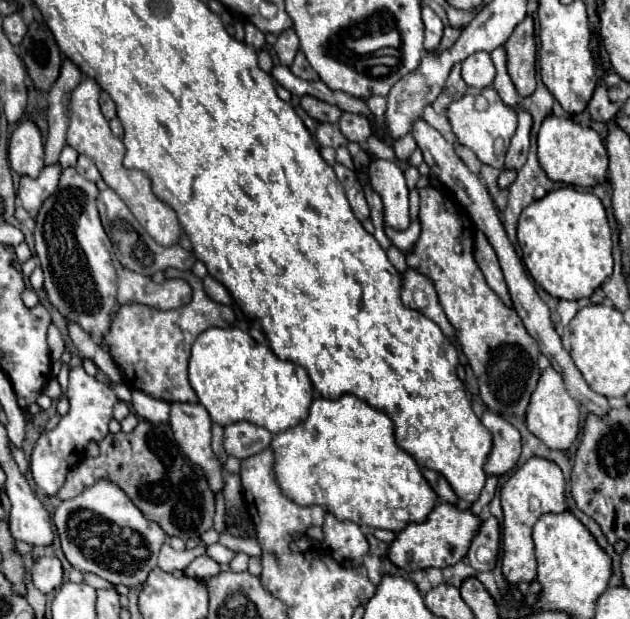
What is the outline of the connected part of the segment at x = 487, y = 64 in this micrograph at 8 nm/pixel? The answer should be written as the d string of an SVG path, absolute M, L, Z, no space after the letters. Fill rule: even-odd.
M487 52L471 54L467 60L463 60L461 76L471 88L483 90L491 86L495 80L495 66L491 62L491 56Z

